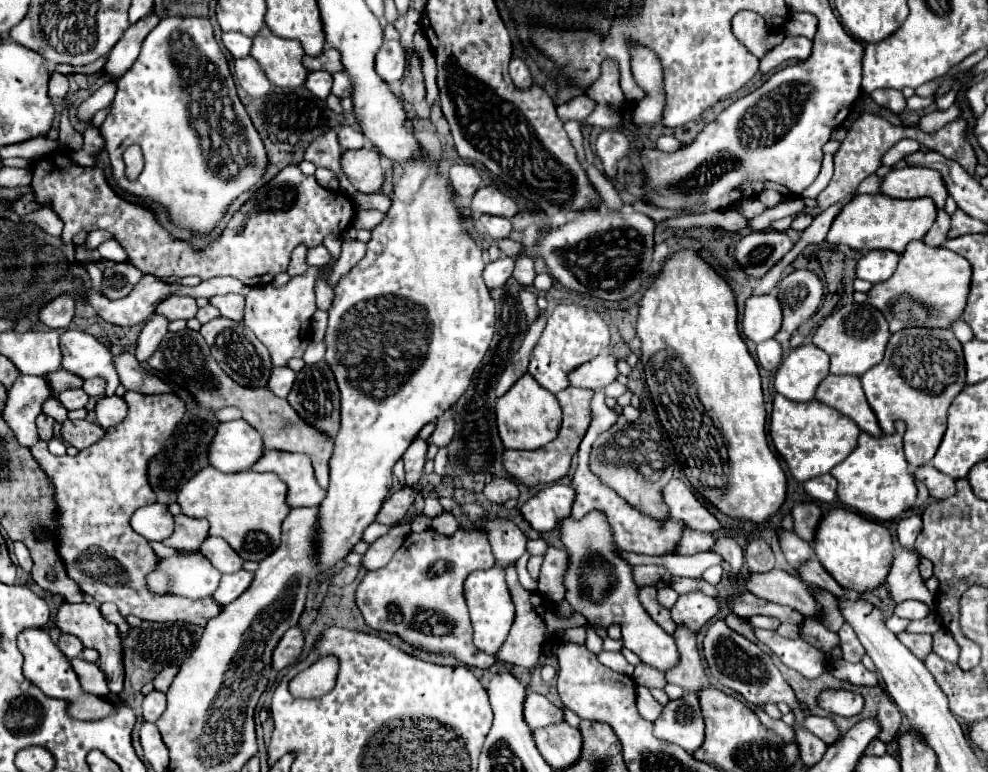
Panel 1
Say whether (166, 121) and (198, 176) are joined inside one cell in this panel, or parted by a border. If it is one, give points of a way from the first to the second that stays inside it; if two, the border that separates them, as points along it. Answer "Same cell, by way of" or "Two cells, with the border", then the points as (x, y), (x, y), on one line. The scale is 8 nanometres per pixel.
Same cell, by way of (170, 152)

